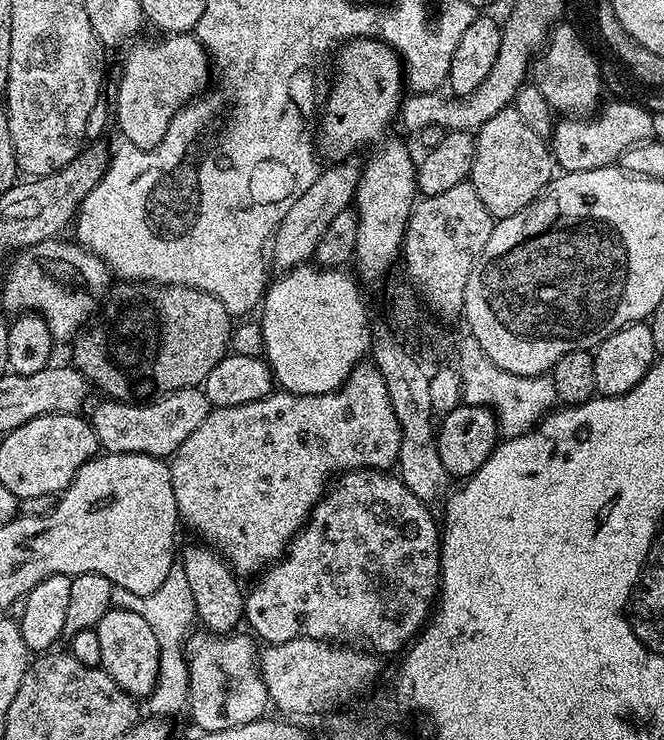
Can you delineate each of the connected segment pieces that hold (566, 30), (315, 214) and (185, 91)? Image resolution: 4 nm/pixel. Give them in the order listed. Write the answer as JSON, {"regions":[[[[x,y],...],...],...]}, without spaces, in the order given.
{"regions":[[[[560,22],[548,34],[542,51],[535,57],[530,72],[538,90],[546,97],[546,102],[560,114],[592,114],[601,103],[600,91],[606,85],[601,77],[601,61],[596,60],[589,41],[580,37],[580,32],[572,24]]],[[[348,158],[343,162],[329,163],[316,175],[310,190],[306,190],[306,194],[302,194],[302,198],[298,198],[294,206],[290,206],[270,245],[270,260],[275,267],[277,264],[280,270],[287,270],[315,257],[316,247],[322,238],[322,230],[326,230],[326,226],[337,214],[349,211],[353,203],[362,171],[361,165],[359,163],[356,165],[354,161],[355,159]]],[[[168,34],[162,39],[157,44],[131,45],[116,88],[116,124],[123,139],[139,148],[158,146],[182,106],[210,84],[210,57],[195,35]]]]}

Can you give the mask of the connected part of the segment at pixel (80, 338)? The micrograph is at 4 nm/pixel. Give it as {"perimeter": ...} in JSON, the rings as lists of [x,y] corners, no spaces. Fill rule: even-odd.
{"perimeter":[[[120,282],[107,293],[104,304],[104,321],[92,324],[88,329],[77,331],[72,344],[74,367],[96,389],[101,388],[105,397],[117,402],[144,402],[153,395],[194,388],[203,385],[204,379],[218,366],[223,356],[229,355],[232,343],[234,318],[208,292],[177,284],[154,284],[151,282]],[[140,320],[144,320],[144,340],[152,344],[148,352],[148,369],[140,376]]]}

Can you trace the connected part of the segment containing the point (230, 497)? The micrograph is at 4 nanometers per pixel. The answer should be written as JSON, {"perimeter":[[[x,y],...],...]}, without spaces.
{"perimeter":[[[361,362],[356,365],[356,369],[350,374],[348,381],[337,392],[327,392],[317,396],[299,396],[293,392],[276,390],[272,395],[262,398],[258,402],[246,402],[242,406],[230,406],[229,408],[213,408],[202,422],[202,426],[198,426],[198,430],[194,430],[194,434],[190,434],[190,438],[186,438],[186,442],[182,442],[182,446],[178,446],[178,450],[173,452],[170,457],[176,511],[179,519],[183,523],[185,520],[201,536],[197,537],[205,545],[215,548],[232,565],[233,572],[241,577],[248,575],[251,577],[253,574],[263,573],[265,568],[275,564],[287,552],[288,546],[296,537],[297,532],[307,524],[312,507],[326,495],[326,489],[333,477],[337,474],[352,472],[355,468],[391,469],[398,461],[399,449],[400,423],[394,414],[394,406],[390,402],[386,382],[375,363]]]}

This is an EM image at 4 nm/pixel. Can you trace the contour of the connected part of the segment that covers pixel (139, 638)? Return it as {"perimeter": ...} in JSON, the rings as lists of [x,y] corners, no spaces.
{"perimeter":[[[113,606],[102,616],[95,626],[98,639],[101,641],[102,664],[118,686],[130,696],[146,698],[156,685],[160,669],[160,647],[154,630],[147,625],[143,617],[134,611]]]}

